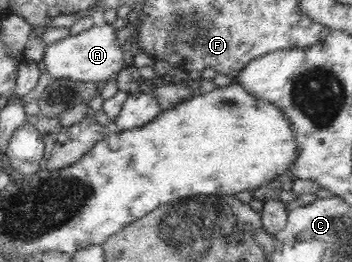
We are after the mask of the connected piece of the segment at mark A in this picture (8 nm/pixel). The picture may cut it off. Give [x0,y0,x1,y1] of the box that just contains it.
[44,22,126,84]

